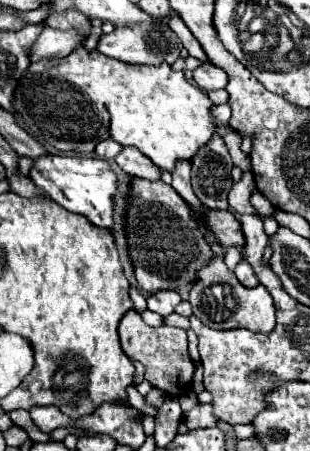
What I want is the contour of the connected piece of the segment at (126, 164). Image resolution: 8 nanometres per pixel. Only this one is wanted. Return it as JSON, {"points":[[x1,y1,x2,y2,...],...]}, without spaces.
{"points":[[123,146,123,150,115,156,115,162,129,176,145,178,145,180,159,180,161,178,159,168,155,168,155,164,151,164,151,160,147,160,147,156,143,156,135,148]]}

